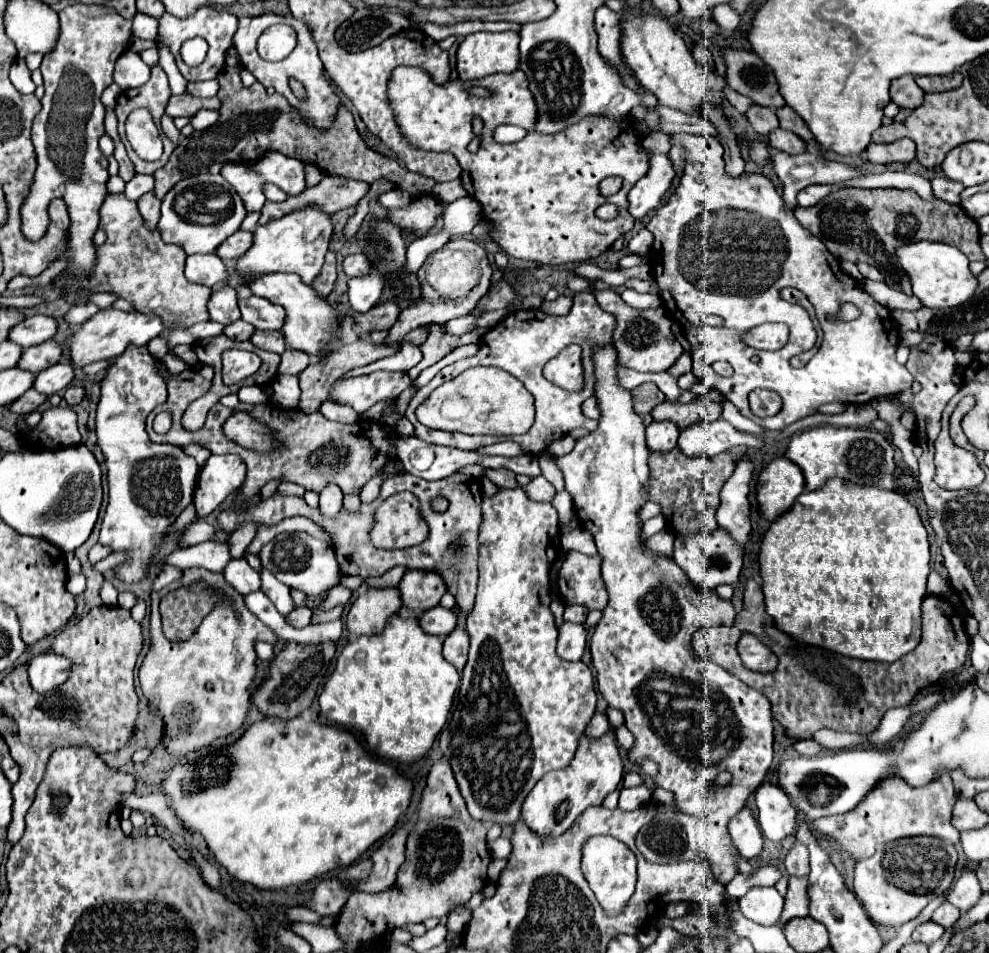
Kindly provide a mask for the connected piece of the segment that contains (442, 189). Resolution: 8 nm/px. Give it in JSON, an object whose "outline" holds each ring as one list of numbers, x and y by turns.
{"outline":[[458,179,450,181,450,183,436,183,434,189,432,189,432,195,436,199,444,201,444,203,452,203,452,201,456,201,460,197,466,197,466,193,464,193,464,189,462,189]]}

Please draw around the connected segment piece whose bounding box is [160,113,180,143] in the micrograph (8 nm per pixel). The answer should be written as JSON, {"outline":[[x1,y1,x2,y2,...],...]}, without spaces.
{"outline":[[166,113,160,117,160,125,162,125,162,131,164,131,164,135,168,137,168,139,172,139,174,143,178,143,180,141,180,131,176,129,176,125,174,125,174,119,172,117,168,117]]}

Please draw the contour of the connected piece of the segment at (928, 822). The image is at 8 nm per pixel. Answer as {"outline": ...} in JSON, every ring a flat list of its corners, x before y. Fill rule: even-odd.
{"outline":[[944,773,938,781,926,785,924,789,912,789,902,779,888,777,854,811,836,817,816,819,812,821,812,827,816,833,832,839,842,853,850,855,854,861,860,861,872,857,880,843,896,841,902,837,934,835,948,843,958,843,960,833,950,823,954,803,956,793,948,773]]}

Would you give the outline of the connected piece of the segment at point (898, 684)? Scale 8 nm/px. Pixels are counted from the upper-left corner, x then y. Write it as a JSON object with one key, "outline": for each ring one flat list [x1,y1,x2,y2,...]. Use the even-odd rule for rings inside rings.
{"outline":[[750,579,748,585,746,585,744,609,742,609,742,613,738,613,734,627,704,627,704,629,696,631,694,637,692,637,692,649,700,659,716,663,718,667,726,669,728,673,734,673,738,679,748,683,752,689,756,689,756,691,760,691,768,697,770,705,772,705,772,715,786,729,788,737,792,737,792,739,812,739,812,735,818,729,834,729,834,731,848,731,848,733,860,733,860,735,868,735,868,733,876,731,882,715,888,709,900,707,900,705,910,705,912,699,922,689,926,689,928,685,934,685,942,675,952,673,952,671,956,671,958,667,964,665,966,655,970,651,970,635,966,633,966,625,964,625,964,619,960,615,958,615,958,631,956,631,956,609,952,607,952,603,948,599,928,595,922,603,922,641,916,647,916,651,904,655,896,663,860,661,860,659,850,659,850,657,844,657,844,655,838,655,838,653,832,655,830,651,814,647,814,645,804,645,802,649,798,649,794,645,800,645,800,643,796,643,790,635,776,629,774,619,766,613,762,587,754,579],[744,631,756,633,756,637,776,653,776,657,778,657,776,671,772,671,772,673,754,673,754,671,750,671,742,665,742,659,738,655,736,645,738,645,738,637]]}

